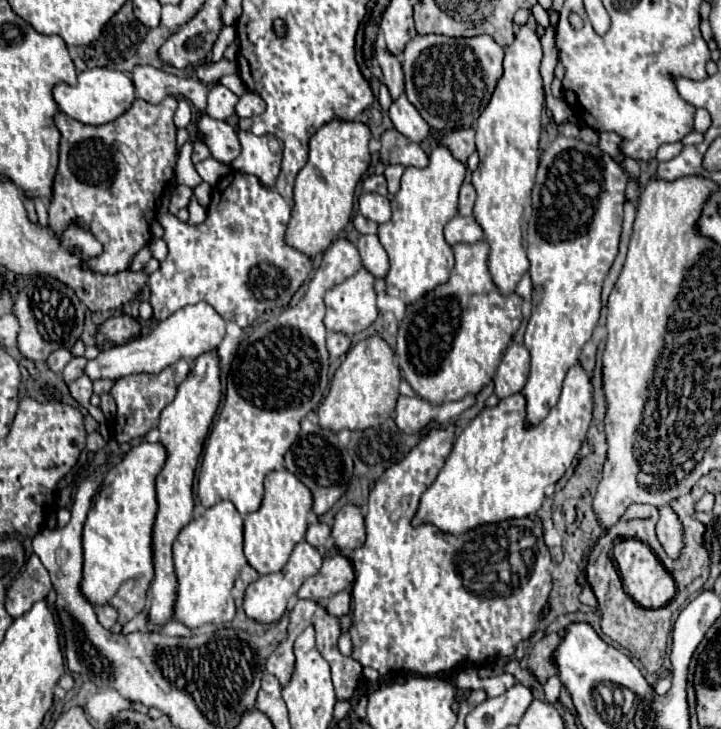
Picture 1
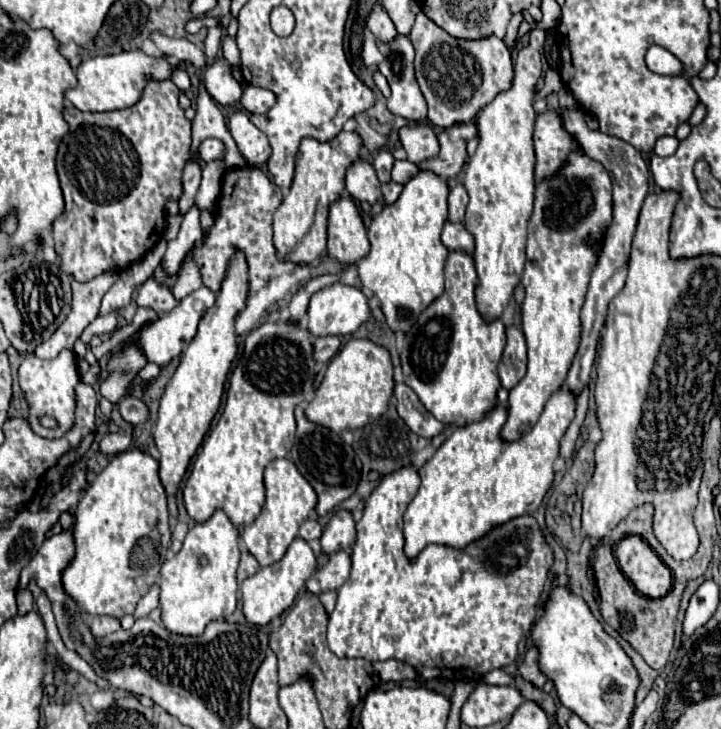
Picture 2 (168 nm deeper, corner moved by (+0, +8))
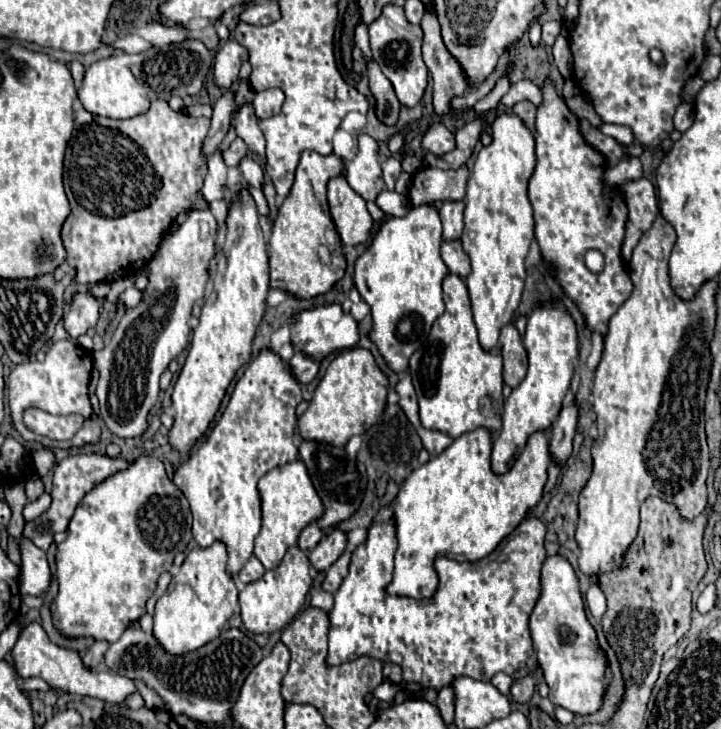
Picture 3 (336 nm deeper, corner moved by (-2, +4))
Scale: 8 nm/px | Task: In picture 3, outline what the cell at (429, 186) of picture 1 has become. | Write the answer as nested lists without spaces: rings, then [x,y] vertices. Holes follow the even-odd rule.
[[[431,204],[411,208],[401,218],[387,216],[371,246],[355,262],[355,288],[369,304],[373,316],[369,338],[395,372],[407,370],[407,360],[419,348],[435,318],[445,312],[441,282],[449,270],[439,254],[441,232],[439,212]]]

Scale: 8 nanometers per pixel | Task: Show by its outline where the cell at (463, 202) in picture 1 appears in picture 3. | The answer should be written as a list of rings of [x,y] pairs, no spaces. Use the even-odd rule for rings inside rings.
[[[463,200],[443,202],[439,216],[443,222],[443,240],[457,240],[463,234]]]

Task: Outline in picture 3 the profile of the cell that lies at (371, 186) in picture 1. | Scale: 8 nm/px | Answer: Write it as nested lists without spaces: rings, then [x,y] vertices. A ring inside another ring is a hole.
[[[391,156],[391,158],[387,158],[387,160],[381,164],[381,168],[383,168],[383,180],[385,180],[387,190],[393,190],[395,180],[397,180],[397,176],[401,174],[401,162]]]

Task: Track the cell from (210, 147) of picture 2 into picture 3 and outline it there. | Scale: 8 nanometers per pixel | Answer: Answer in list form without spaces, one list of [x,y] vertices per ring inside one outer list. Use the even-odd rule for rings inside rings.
[[[235,138],[235,142],[231,142],[229,148],[223,152],[223,162],[225,166],[237,166],[245,154],[247,154],[247,146],[243,144],[241,138]]]

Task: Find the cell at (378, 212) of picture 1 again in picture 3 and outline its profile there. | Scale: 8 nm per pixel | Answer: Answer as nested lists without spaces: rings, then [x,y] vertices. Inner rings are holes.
[[[361,134],[359,136],[359,152],[345,168],[345,178],[347,178],[349,186],[363,200],[375,200],[377,194],[385,188],[383,178],[381,178],[377,150],[379,150],[377,142],[371,136]]]

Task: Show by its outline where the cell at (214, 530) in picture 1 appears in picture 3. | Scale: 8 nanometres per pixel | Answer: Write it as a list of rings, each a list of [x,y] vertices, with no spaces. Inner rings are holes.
[[[215,540],[207,548],[193,548],[179,572],[173,576],[167,592],[157,600],[153,634],[167,652],[189,652],[211,642],[223,630],[237,608],[237,586],[227,572],[227,548]]]

